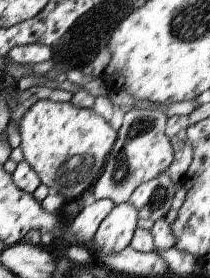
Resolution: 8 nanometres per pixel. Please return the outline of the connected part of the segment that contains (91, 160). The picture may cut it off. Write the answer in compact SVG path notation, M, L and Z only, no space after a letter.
M48 99L37 101L19 123L21 150L24 159L35 170L43 186L51 192L62 195L69 200L75 200L83 194L88 194L96 179L101 175L106 157L117 139L117 131L108 121L95 113L93 108L80 108L69 102L54 102Z

